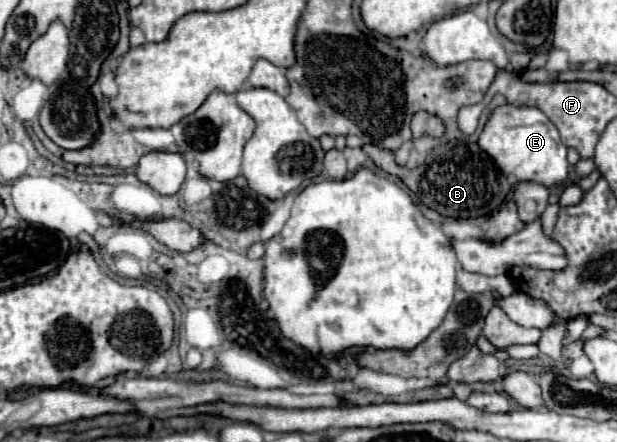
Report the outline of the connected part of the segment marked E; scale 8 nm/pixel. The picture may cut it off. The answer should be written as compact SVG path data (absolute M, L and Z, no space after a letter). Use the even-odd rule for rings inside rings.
M501 106L493 110L485 130L479 136L479 146L497 162L503 174L517 176L519 182L537 182L547 188L559 188L569 176L567 148L561 144L553 122L533 106Z

